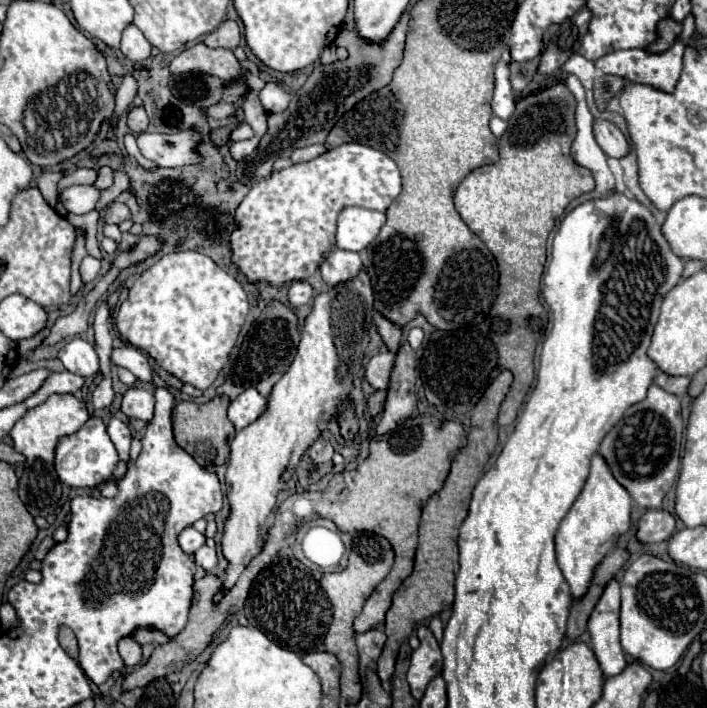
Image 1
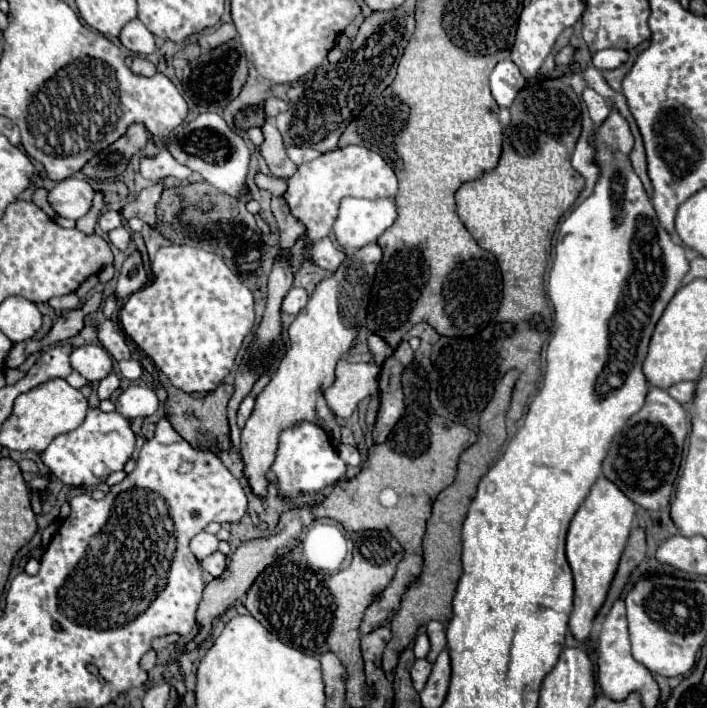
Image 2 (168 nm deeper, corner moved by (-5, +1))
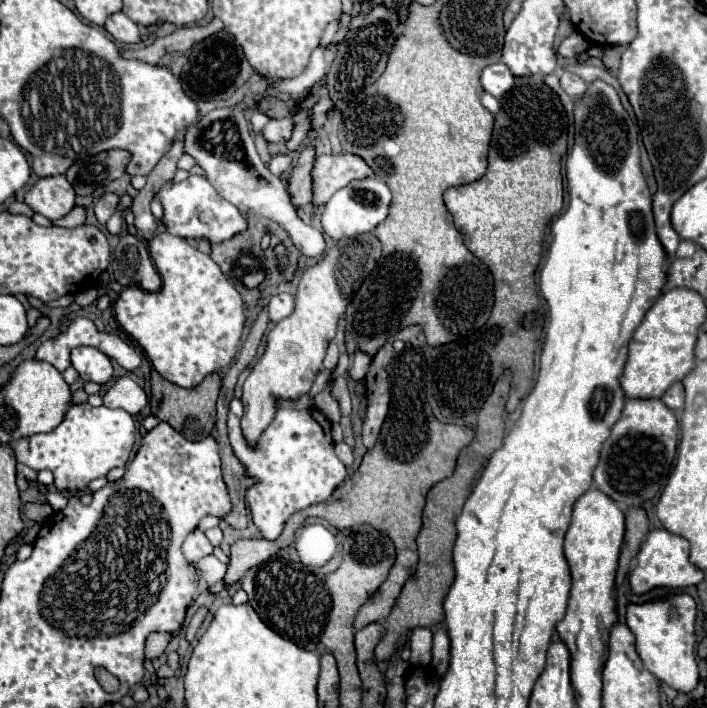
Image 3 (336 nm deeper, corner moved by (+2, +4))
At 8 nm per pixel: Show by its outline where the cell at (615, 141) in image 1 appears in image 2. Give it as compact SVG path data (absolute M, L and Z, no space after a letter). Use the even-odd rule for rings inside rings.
M586 87L586 91L582 93L582 99L584 99L584 103L588 105L588 111L590 111L590 117L592 117L594 125L600 127L600 125L608 119L610 107L608 107L606 101L604 101L594 89L590 89L590 87Z

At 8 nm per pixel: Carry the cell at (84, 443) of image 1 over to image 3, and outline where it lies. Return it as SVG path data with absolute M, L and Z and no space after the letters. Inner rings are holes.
M73 404L63 422L45 434L25 436L13 442L17 462L39 470L51 470L55 488L61 492L81 492L95 478L107 476L111 468L123 468L135 444L133 416L121 408L93 408L91 404Z

